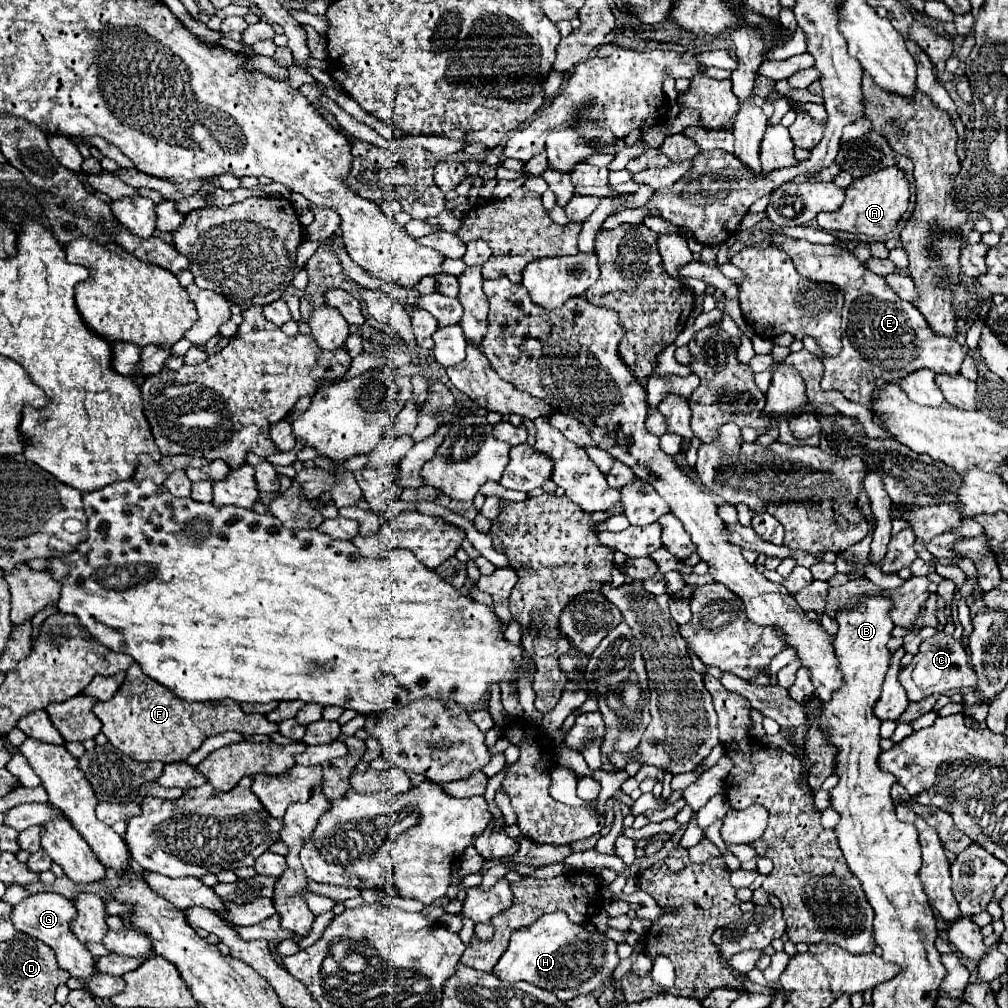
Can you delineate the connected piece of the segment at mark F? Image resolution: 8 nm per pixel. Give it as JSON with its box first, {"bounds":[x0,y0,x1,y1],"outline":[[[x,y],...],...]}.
{"bounds":[94,662,278,762],"outline":[[[134,662],[126,672],[126,680],[112,700],[96,702],[94,714],[102,722],[108,740],[136,762],[180,762],[202,746],[208,736],[236,730],[242,734],[274,734],[278,726],[262,714],[246,714],[234,700],[226,702],[186,702],[174,696],[166,686],[154,682]]]}

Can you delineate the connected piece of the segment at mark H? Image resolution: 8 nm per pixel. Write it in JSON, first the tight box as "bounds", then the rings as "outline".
{"bounds":[494,912,618,1002],"outline":[[[550,912],[540,916],[528,928],[512,934],[510,946],[496,964],[494,974],[504,982],[530,982],[538,988],[554,992],[558,1000],[566,1002],[576,996],[592,994],[610,982],[612,972],[618,966],[616,948],[618,942],[612,942],[598,930],[590,932],[584,926],[570,922],[570,918],[562,912]]]}

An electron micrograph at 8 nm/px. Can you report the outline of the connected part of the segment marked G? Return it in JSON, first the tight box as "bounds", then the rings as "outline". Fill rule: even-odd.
{"bounds":[12,894,96,992],"outline":[[[32,894],[30,898],[24,898],[12,910],[12,922],[14,922],[16,930],[26,932],[26,934],[34,936],[36,940],[44,942],[46,946],[50,946],[58,958],[58,966],[62,966],[62,970],[70,972],[72,978],[78,978],[84,984],[82,990],[86,992],[86,978],[94,976],[96,968],[94,968],[94,958],[88,952],[88,948],[72,932],[70,922],[74,918],[76,918],[74,904],[60,894]]]}

